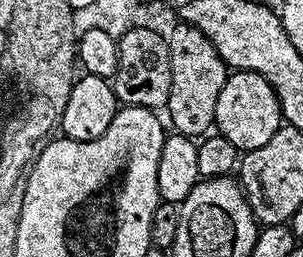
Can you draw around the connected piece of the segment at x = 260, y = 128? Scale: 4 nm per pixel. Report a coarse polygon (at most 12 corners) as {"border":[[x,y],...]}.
{"border":[[232,70],[214,130],[240,153],[261,149],[284,122],[261,73]]}

